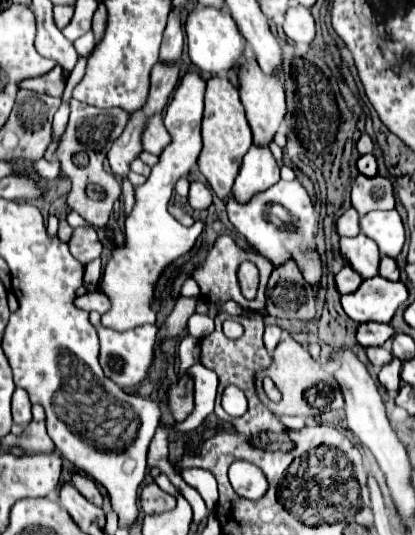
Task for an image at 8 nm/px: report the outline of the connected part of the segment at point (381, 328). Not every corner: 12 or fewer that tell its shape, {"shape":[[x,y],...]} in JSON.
{"shape":[[366,322],[358,326],[358,342],[382,346],[394,336],[390,324]]}

